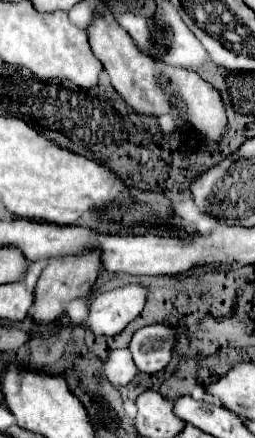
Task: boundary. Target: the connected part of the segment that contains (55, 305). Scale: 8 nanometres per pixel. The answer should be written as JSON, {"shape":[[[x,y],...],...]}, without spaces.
{"shape":[[[91,251],[91,253],[75,257],[75,259],[73,257],[49,259],[47,267],[43,269],[43,273],[35,285],[35,301],[33,301],[33,311],[31,311],[33,323],[41,325],[41,327],[49,327],[59,319],[59,315],[65,315],[67,313],[65,303],[71,303],[73,299],[83,299],[91,291],[97,275],[99,275],[99,267],[101,267],[99,251]]]}

